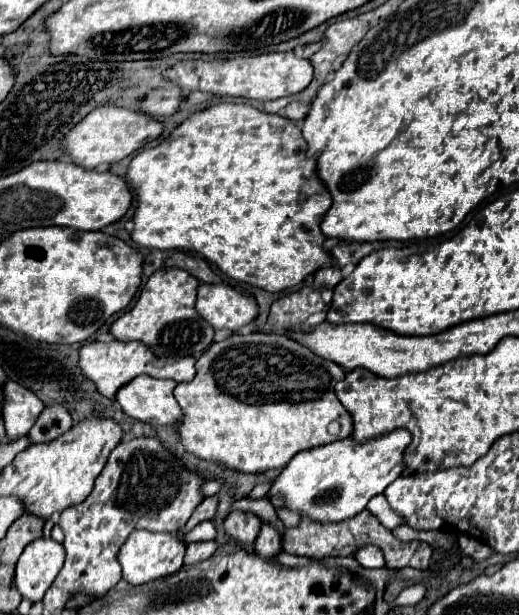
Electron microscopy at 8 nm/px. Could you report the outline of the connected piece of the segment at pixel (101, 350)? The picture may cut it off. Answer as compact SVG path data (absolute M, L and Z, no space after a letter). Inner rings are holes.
M114 340L110 344L92 342L92 344L82 346L78 364L80 364L84 376L88 376L98 386L98 392L102 396L114 398L116 392L120 390L120 386L124 386L126 382L134 380L140 374L148 374L152 378L172 376L172 380L176 380L176 382L190 382L196 374L194 362L196 362L194 356L164 356L160 358L154 355L148 346L142 342L126 342L124 344L120 340ZM162 374L168 374L168 376L162 376Z

